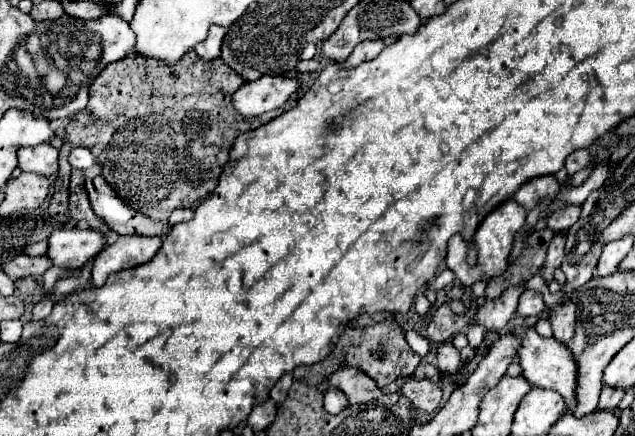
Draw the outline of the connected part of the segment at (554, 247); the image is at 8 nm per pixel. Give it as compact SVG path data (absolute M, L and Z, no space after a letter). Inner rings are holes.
M554 232L554 238L548 246L548 256L546 256L546 262L540 270L542 278L546 282L552 280L552 272L562 264L562 258L564 258L564 246L566 246L566 232Z

